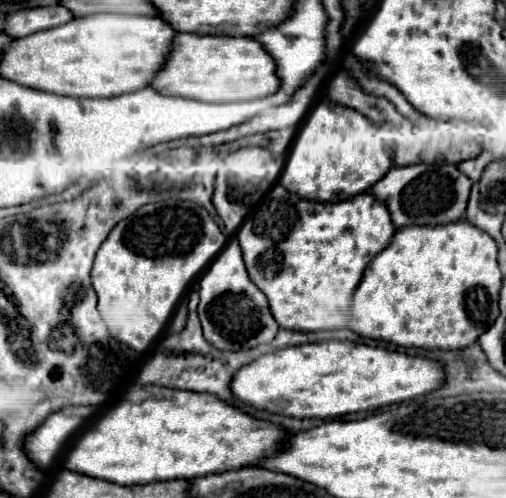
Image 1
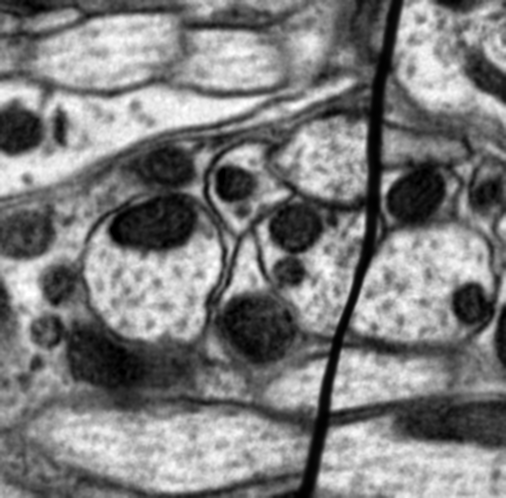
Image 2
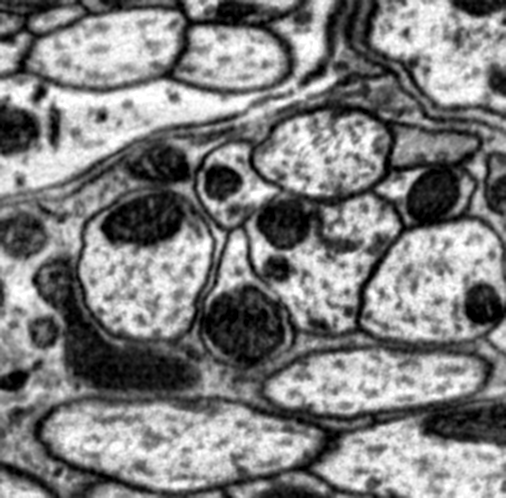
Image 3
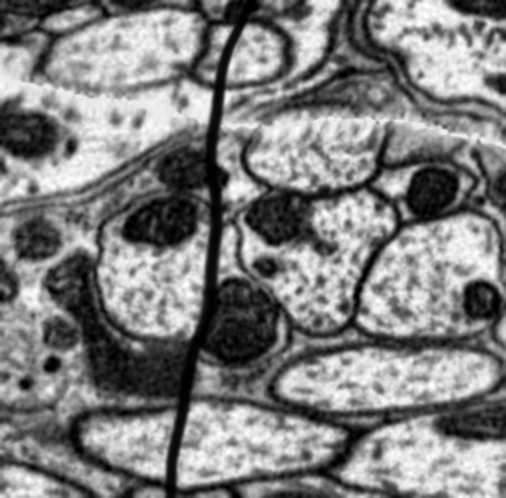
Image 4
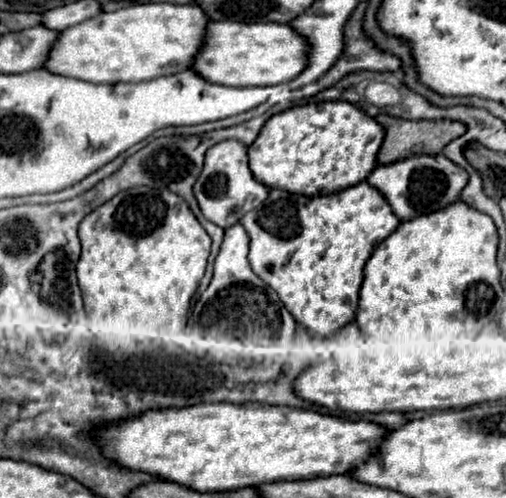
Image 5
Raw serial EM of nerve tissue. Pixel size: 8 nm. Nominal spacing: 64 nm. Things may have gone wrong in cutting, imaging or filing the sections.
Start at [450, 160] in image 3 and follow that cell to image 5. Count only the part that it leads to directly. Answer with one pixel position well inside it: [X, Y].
[404, 139]

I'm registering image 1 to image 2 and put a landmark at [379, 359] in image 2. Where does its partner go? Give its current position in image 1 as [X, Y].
[388, 356]

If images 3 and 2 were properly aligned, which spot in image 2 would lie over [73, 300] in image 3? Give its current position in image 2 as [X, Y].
[78, 301]

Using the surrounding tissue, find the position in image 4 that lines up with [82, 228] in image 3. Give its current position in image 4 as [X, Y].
[97, 231]

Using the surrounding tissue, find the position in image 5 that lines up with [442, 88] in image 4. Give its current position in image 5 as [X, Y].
[445, 90]

